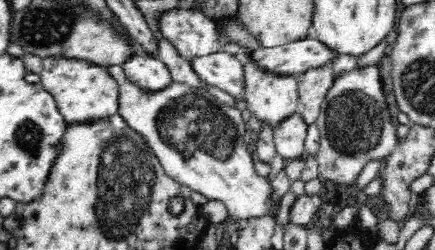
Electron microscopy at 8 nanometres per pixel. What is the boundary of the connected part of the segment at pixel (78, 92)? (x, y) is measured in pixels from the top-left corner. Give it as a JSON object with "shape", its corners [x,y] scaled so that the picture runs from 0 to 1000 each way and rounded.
{"shape":[[[57,212],[51,236],[62,292],[85,292],[92,332],[122,380],[149,488],[205,484],[271,448],[274,324],[255,300],[251,268],[209,252],[186,228],[92,228]]]}

